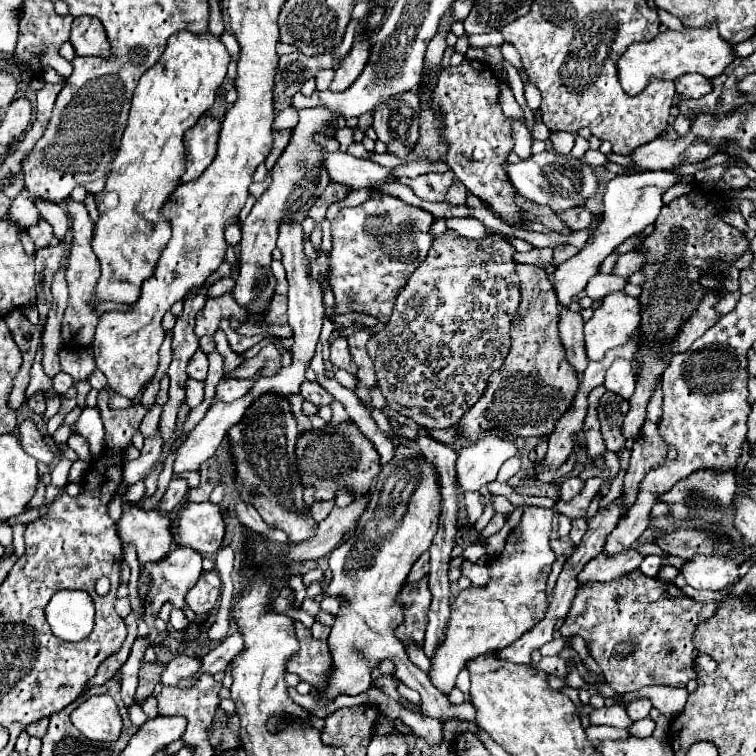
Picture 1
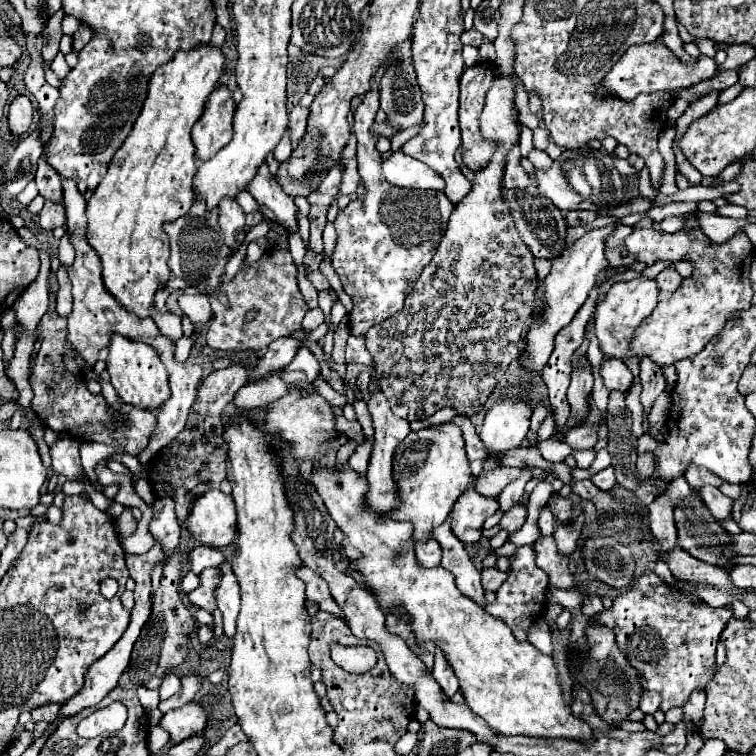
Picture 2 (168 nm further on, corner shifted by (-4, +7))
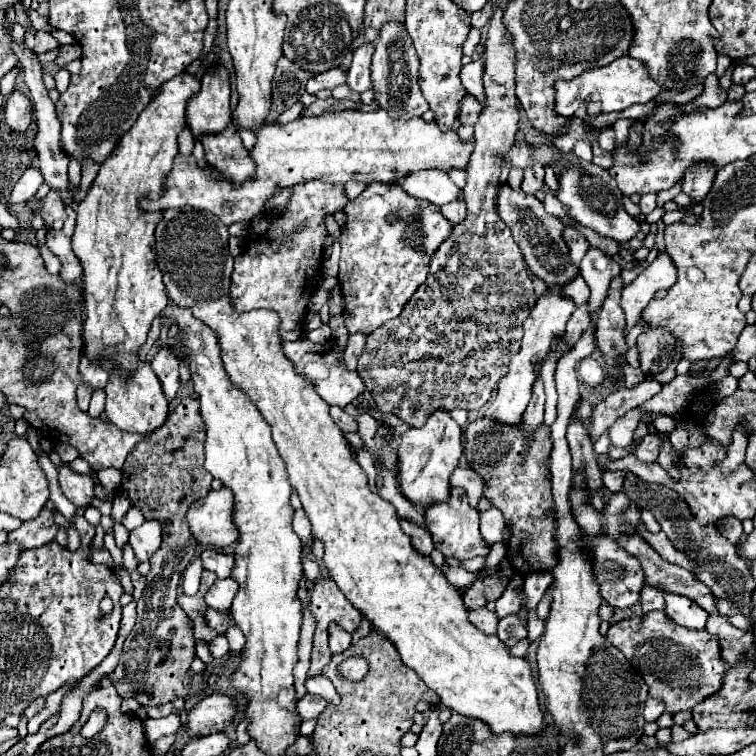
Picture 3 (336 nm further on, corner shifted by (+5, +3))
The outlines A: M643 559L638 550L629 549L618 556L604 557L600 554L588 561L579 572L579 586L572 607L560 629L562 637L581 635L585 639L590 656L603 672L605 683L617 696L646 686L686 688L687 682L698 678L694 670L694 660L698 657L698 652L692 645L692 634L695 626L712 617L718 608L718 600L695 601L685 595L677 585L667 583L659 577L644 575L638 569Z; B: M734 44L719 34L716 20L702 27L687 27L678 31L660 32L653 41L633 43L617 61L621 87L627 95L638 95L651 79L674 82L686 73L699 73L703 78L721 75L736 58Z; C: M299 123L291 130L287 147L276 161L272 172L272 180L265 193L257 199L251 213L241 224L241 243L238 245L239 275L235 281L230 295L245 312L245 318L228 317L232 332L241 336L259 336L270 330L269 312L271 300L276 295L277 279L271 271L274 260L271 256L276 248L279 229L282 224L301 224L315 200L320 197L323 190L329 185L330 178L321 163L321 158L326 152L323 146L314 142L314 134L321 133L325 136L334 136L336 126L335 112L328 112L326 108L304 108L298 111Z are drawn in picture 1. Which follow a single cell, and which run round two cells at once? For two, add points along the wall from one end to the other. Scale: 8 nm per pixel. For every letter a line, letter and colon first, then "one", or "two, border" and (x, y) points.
A: two, border (637, 569), (625, 572), (608, 581), (589, 580), (579, 584)
B: one
C: one

